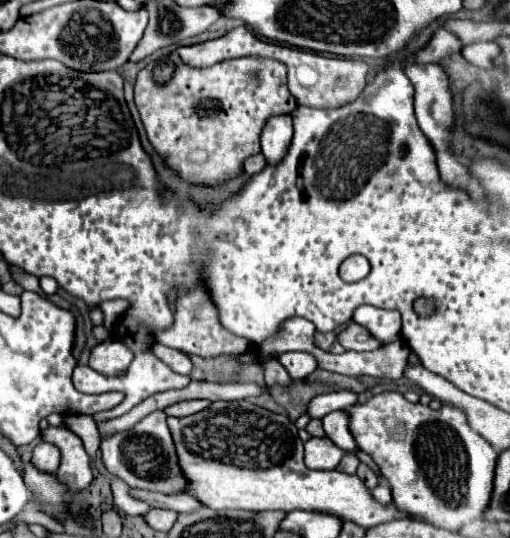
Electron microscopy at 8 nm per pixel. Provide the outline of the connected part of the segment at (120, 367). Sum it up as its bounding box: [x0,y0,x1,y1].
[90,338,132,376]

